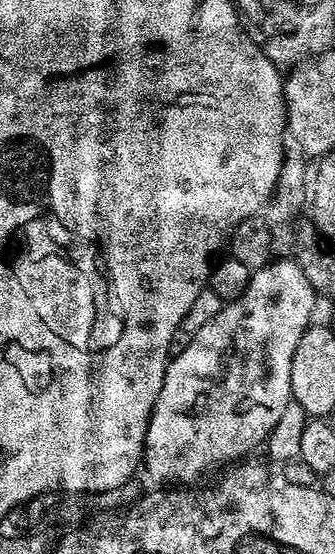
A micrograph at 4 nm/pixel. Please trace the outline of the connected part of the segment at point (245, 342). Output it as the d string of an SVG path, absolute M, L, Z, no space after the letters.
M277 258L263 265L262 268L256 269L249 277L247 290L243 290L243 294L239 298L228 301L219 310L219 314L215 314L215 318L211 318L211 322L207 322L207 326L203 326L203 330L192 333L187 350L183 354L170 359L167 370L163 374L163 386L159 389L159 398L155 398L155 406L151 410L151 418L147 426L147 438L145 439L143 468L144 471L149 471L155 479L169 480L165 482L176 482L181 486L192 485L194 482L200 481L197 480L200 476L205 476L208 472L215 471L216 468L222 467L221 469L224 469L226 466L248 457L252 453L249 451L252 448L260 449L268 440L271 430L275 430L275 422L279 422L283 409L293 400L291 358L295 358L295 346L299 346L299 338L303 338L305 331L311 327L311 321L314 319L314 317L312 318L313 307L319 303L319 297L313 291L311 282L307 282L307 274L303 274L303 270L297 264L296 259L288 259L280 260Z

